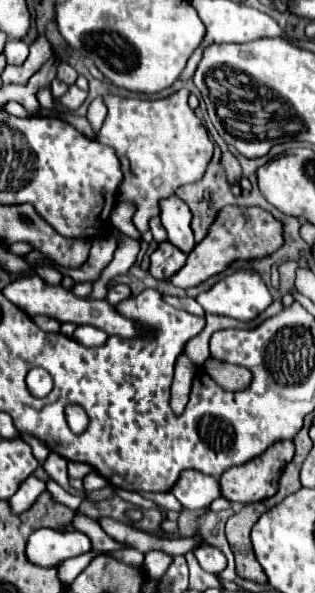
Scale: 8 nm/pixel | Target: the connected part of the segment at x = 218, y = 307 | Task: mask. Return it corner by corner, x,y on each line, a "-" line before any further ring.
240,271
236,277
222,279
210,291
200,293
196,301
206,313
252,321
272,303
272,297
256,273

